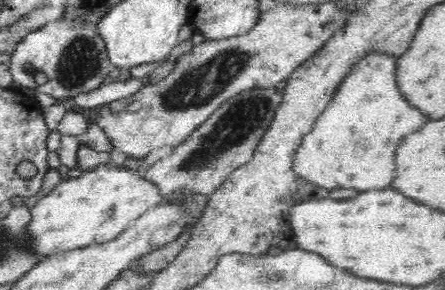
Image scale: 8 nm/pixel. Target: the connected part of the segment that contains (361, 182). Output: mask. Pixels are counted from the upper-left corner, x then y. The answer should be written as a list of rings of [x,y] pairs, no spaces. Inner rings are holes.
[[[368,54],[362,62],[358,62],[348,78],[342,82],[334,93],[332,100],[316,119],[312,130],[303,136],[291,159],[291,168],[295,176],[314,184],[318,188],[330,192],[334,189],[354,189],[366,192],[372,189],[390,187],[396,178],[395,158],[398,145],[406,135],[414,133],[429,120],[418,109],[407,104],[395,82],[396,60],[394,56],[385,54]]]

